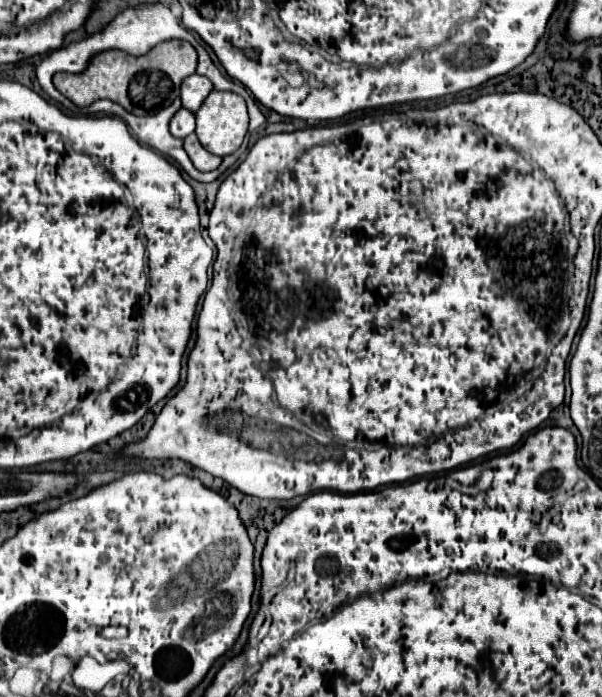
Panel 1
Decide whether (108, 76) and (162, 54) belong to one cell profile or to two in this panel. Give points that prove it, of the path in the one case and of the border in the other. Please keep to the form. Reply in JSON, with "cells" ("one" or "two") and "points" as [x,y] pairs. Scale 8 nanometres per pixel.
{"cells":"one","points":[[135,67]]}

